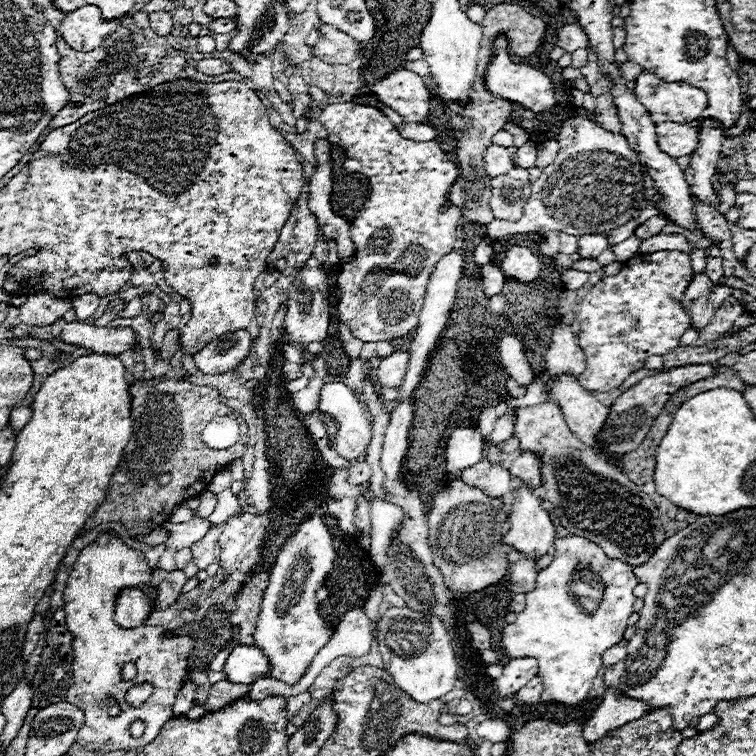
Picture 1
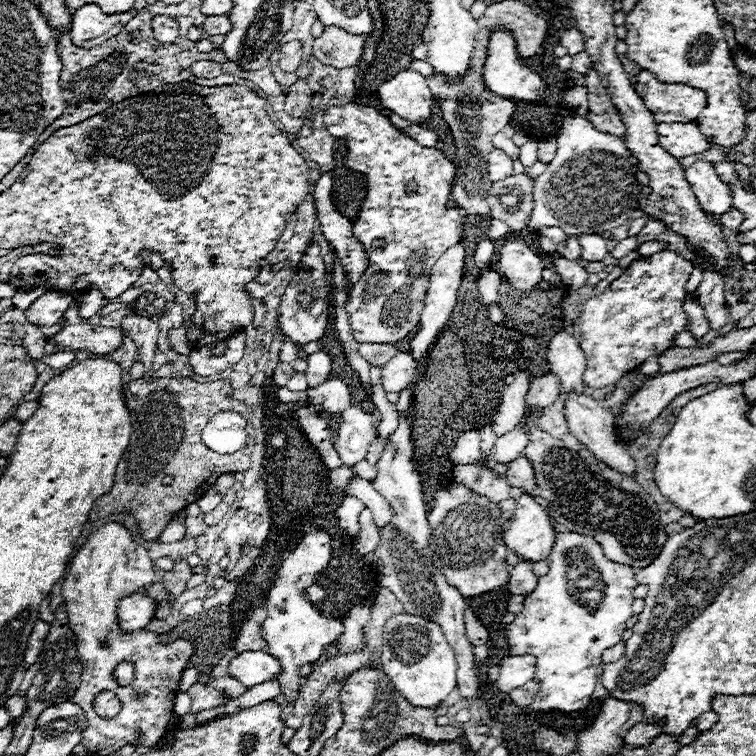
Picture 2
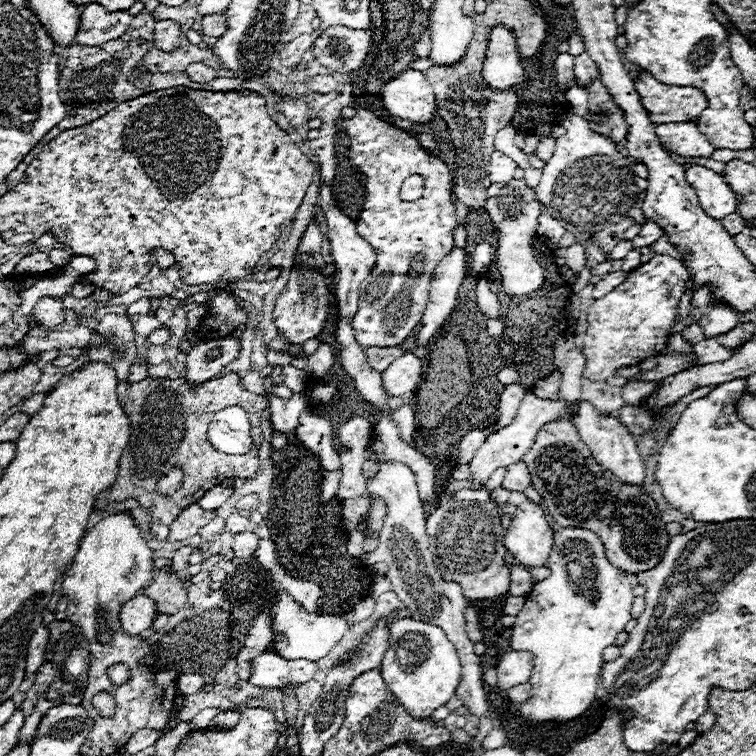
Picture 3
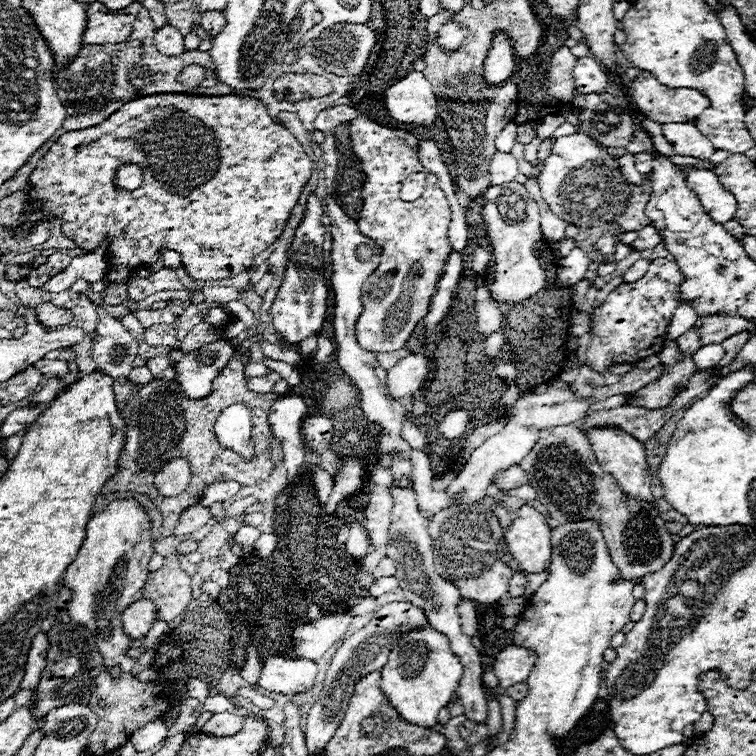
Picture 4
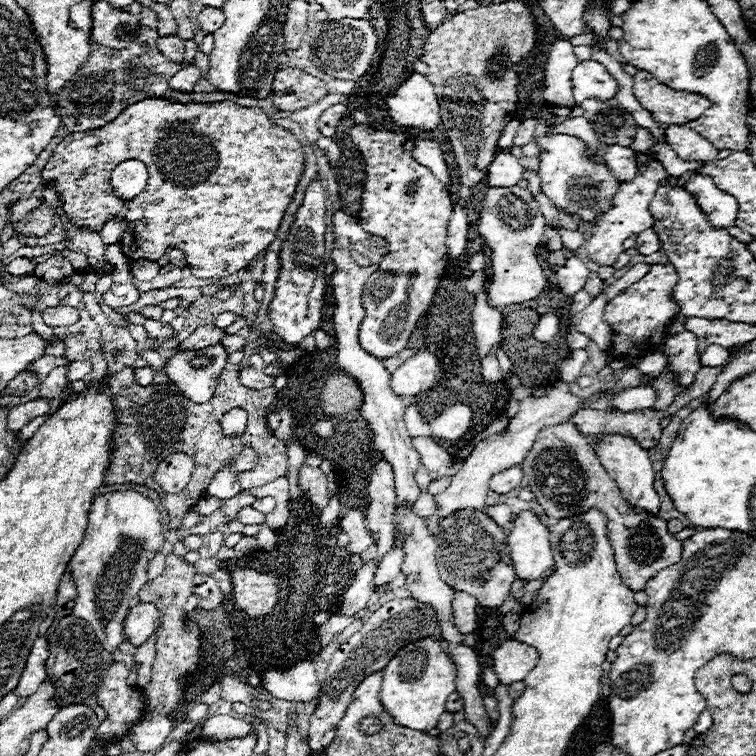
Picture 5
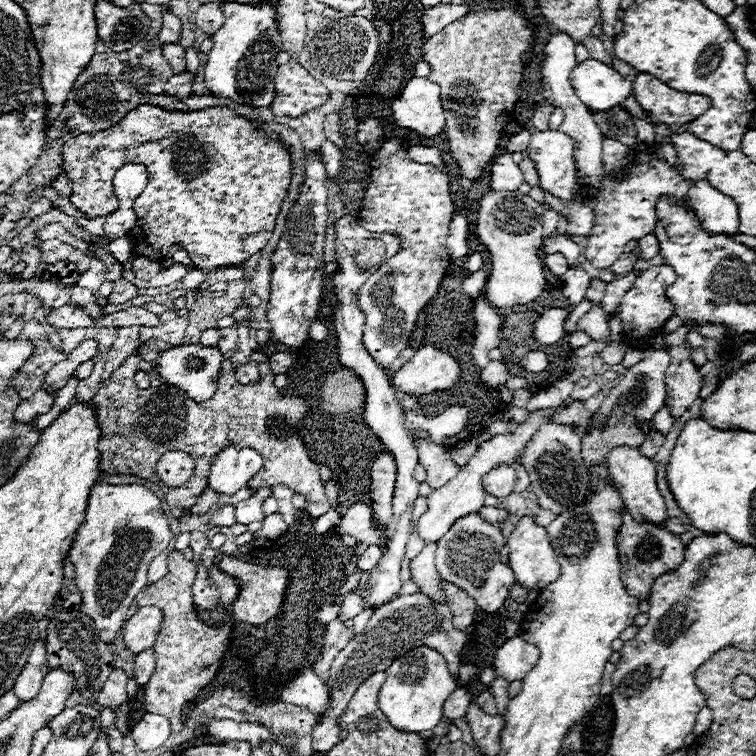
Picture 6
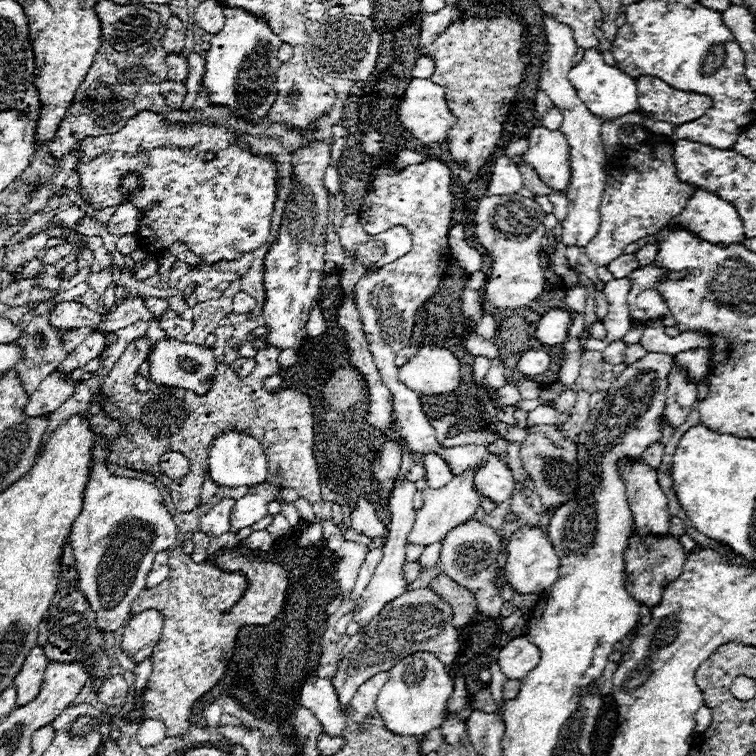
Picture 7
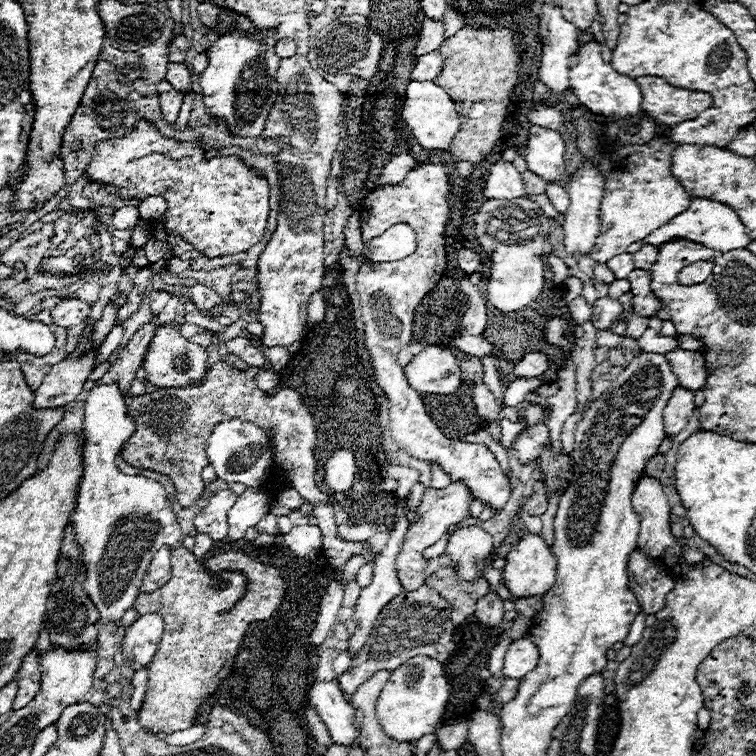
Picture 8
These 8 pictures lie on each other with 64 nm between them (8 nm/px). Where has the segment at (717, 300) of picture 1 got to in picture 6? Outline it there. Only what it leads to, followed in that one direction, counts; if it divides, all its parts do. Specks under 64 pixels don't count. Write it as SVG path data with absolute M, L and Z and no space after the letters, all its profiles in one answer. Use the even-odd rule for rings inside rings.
M680 326L674 334L664 334L666 352L672 356L670 366L666 370L666 390L668 390L668 406L674 418L678 418L696 398L702 386L700 370L690 360L690 352L694 348L686 346L688 328Z

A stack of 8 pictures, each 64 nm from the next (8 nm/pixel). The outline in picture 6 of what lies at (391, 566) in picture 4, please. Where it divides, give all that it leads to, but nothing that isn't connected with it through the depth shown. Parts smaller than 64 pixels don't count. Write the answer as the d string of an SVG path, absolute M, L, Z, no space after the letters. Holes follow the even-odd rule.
M342 216L336 220L336 260L338 270L334 272L334 292L338 296L338 308L334 314L334 330L338 334L338 356L340 364L348 370L352 370L364 384L366 402L364 402L364 422L370 426L370 430L378 436L382 442L382 448L390 452L396 460L396 490L392 500L392 522L386 530L386 544L384 544L384 556L380 558L378 566L370 572L370 582L366 588L364 602L366 606L382 606L388 600L396 596L400 590L400 570L404 562L406 542L412 530L412 506L418 498L418 482L414 480L414 468L418 464L418 450L414 446L414 440L408 436L408 430L404 428L404 408L400 406L398 392L390 386L390 380L382 366L376 364L376 360L366 352L362 346L362 326L364 326L364 312L358 306L358 290L360 286L388 260L392 254L398 252L398 238L390 234L374 234L364 230L358 224L356 216Z

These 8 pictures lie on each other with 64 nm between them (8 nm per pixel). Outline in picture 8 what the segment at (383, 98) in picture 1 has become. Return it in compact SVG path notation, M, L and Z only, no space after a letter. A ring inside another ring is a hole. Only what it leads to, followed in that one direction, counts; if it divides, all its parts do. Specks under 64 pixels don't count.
M412 80L406 88L406 102L402 108L402 120L408 126L408 130L412 132L412 136L418 140L420 146L434 150L448 150L456 130L460 128L460 118L454 110L454 102L452 98L446 94L444 88L440 88L434 82L418 82Z

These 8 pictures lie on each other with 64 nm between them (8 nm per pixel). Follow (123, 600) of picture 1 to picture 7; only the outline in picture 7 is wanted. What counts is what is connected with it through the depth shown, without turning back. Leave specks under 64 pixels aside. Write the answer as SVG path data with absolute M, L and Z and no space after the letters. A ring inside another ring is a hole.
M144 610L140 614L134 614L124 626L122 650L128 652L134 662L150 656L160 638L162 622L164 620L158 610Z

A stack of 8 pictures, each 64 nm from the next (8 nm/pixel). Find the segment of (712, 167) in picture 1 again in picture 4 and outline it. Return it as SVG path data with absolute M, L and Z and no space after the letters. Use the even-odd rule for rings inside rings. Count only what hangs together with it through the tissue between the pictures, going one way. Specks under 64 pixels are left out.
M690 168L686 174L686 182L690 190L696 192L696 196L702 202L704 212L714 222L726 222L734 218L736 214L736 198L720 184L718 176L712 170L706 168Z

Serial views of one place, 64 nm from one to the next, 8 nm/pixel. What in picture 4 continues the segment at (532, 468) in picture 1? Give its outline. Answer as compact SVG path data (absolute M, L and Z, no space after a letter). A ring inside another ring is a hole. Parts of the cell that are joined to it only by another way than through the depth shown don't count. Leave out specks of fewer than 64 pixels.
M518 464L504 470L502 476L498 478L500 490L512 490L512 488L518 488L518 486L524 486L524 484L528 484L528 478L526 478L526 472Z

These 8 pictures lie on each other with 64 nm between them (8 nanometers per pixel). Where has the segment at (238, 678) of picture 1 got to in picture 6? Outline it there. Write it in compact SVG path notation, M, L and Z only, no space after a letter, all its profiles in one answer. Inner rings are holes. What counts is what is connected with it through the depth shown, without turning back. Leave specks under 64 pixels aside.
M302 668L298 674L276 686L276 694L280 700L288 704L298 704L310 708L314 714L322 716L328 704L328 688L326 684L314 674L312 668Z

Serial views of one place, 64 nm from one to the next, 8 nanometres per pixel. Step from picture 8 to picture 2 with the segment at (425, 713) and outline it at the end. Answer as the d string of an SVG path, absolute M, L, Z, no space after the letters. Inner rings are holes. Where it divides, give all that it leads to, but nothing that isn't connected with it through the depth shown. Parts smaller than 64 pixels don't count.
M394 614L384 624L382 644L382 670L392 680L394 688L414 706L440 704L456 688L456 656L446 642L442 628L414 614Z

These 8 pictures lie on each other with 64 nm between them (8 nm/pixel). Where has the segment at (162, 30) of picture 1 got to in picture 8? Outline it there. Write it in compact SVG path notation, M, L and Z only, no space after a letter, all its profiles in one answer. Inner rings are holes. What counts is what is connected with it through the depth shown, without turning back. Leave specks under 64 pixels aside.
M168 62L168 74L166 80L172 82L172 86L178 86L180 90L184 90L184 94L188 92L188 84L190 84L190 70L186 64L176 64L176 62Z

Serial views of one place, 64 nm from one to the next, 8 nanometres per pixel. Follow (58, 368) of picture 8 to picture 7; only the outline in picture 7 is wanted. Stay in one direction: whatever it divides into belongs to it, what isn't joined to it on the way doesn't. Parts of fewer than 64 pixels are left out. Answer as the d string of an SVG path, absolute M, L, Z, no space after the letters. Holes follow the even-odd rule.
M58 372L48 374L48 378L38 386L38 390L30 396L24 406L26 416L44 416L54 412L60 404L64 404L74 394L74 386L68 376L60 376Z

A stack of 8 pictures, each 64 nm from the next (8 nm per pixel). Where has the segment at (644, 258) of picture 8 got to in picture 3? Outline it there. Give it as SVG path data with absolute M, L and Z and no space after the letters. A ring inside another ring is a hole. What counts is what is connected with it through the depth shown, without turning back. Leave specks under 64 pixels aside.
M648 220L648 222L642 226L640 234L632 240L632 244L634 244L636 250L640 250L642 246L650 246L650 244L654 244L660 236L664 236L664 230L662 230L656 222L650 222L650 220Z

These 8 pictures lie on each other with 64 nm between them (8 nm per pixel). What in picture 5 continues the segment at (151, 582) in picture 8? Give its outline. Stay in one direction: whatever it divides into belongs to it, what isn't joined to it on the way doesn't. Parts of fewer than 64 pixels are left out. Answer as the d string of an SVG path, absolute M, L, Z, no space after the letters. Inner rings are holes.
M158 554L158 556L154 556L152 558L152 562L148 564L148 578L152 580L152 578L156 578L158 574L162 574L162 570L164 570L164 556L162 554Z

